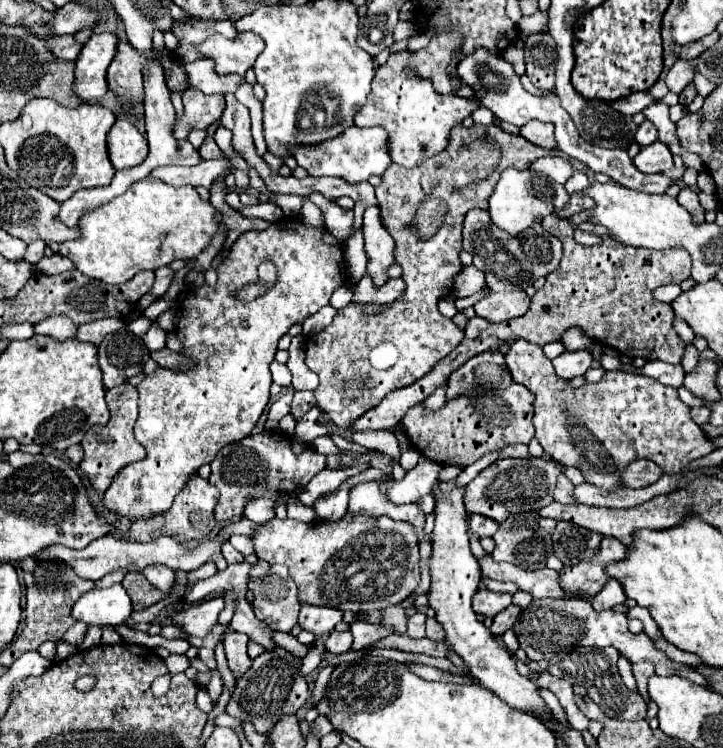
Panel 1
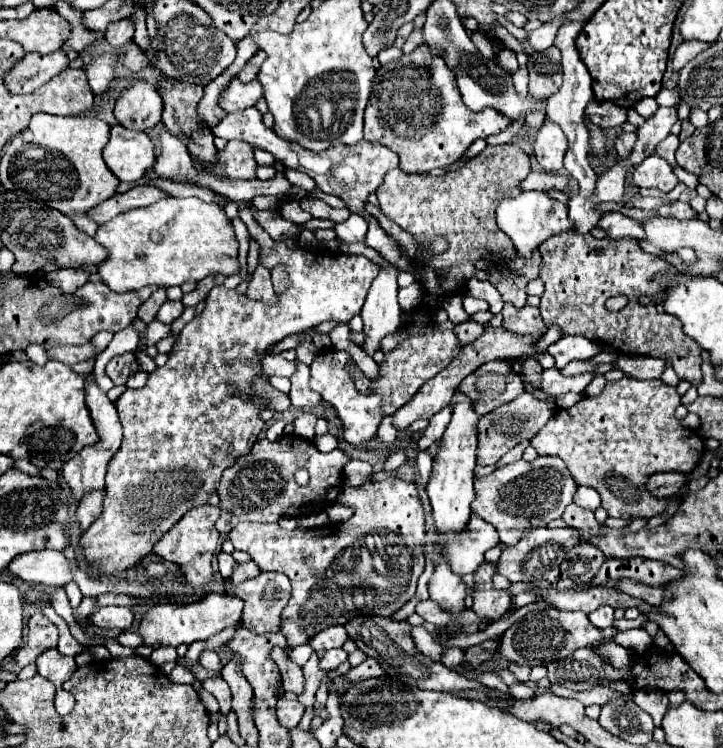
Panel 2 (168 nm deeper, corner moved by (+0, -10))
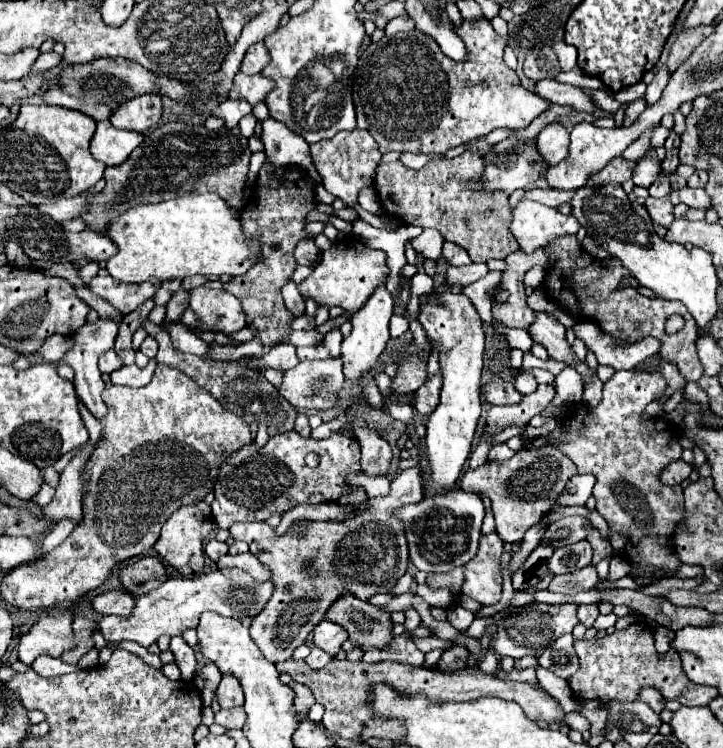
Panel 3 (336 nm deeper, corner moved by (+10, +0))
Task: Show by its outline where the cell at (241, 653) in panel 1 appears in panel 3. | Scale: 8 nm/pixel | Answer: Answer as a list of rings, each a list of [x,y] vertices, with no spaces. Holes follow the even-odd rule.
[[[223,676],[217,688],[217,702],[221,708],[235,708],[243,706],[243,690],[233,676]]]

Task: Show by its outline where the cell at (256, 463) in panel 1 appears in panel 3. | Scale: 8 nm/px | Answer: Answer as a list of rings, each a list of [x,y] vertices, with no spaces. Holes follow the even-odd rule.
[[[291,430],[291,432],[279,434],[279,436],[271,436],[267,446],[263,446],[263,448],[249,444],[249,446],[241,448],[239,452],[231,454],[225,460],[225,464],[221,466],[221,472],[219,472],[215,488],[213,488],[215,502],[211,504],[215,522],[219,528],[229,528],[235,522],[263,522],[271,514],[285,514],[289,508],[295,508],[297,504],[337,502],[343,494],[347,494],[355,488],[355,486],[347,484],[347,474],[361,470],[359,460],[361,460],[361,446],[357,444],[355,438],[349,438],[343,432],[333,432],[329,438],[323,438],[323,440],[313,440],[313,438],[305,440],[295,430]],[[309,452],[319,456],[319,464],[315,468],[309,468],[305,464],[305,456]]]

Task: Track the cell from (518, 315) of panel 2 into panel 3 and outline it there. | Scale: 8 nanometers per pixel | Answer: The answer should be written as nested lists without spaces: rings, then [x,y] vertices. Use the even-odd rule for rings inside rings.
[[[539,312],[535,322],[529,328],[529,334],[535,342],[539,342],[547,348],[549,358],[565,362],[569,368],[575,368],[581,374],[583,384],[589,384],[589,380],[595,376],[595,370],[591,370],[585,362],[575,358],[571,344],[565,340],[565,328],[555,318]]]

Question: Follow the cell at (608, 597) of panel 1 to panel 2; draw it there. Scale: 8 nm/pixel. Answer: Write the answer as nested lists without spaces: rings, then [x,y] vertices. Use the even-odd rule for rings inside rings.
[[[601,606],[599,610],[595,610],[595,612],[589,614],[589,620],[591,620],[591,624],[597,626],[597,628],[613,626],[613,608],[611,608],[611,606]]]

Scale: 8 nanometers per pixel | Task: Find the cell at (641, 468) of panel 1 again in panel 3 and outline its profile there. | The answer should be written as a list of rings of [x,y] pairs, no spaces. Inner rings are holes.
[[[675,460],[673,464],[669,464],[663,474],[661,474],[661,482],[667,486],[675,486],[681,484],[685,478],[689,478],[689,474],[693,472],[693,466],[683,462],[683,460]]]

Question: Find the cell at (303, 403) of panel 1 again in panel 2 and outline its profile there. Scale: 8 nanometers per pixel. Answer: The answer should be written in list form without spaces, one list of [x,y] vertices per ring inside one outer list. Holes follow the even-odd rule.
[[[301,412],[293,422],[295,434],[301,438],[307,438],[307,440],[313,440],[315,438],[315,420],[317,420],[317,416],[313,412]]]

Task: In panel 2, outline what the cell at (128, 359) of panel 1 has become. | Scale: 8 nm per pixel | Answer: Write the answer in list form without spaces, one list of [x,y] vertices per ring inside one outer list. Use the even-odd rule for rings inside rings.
[[[125,352],[121,356],[115,356],[109,364],[107,364],[107,376],[115,382],[115,384],[125,384],[135,372],[139,370],[139,362],[135,352]]]

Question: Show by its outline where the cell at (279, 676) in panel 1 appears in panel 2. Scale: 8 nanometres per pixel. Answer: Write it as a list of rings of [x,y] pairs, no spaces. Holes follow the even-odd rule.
[[[283,694],[277,696],[277,720],[285,728],[295,728],[303,718],[305,706],[297,700],[285,700]]]

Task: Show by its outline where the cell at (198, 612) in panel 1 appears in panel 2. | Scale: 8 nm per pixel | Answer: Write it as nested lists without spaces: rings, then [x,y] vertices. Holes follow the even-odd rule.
[[[209,594],[203,600],[189,604],[189,606],[177,606],[177,604],[151,606],[141,620],[139,636],[143,638],[143,644],[153,646],[153,648],[179,646],[179,644],[189,646],[197,640],[207,640],[209,636],[221,632],[223,628],[239,622],[241,610],[243,610],[243,602],[237,596],[227,596],[227,594]]]

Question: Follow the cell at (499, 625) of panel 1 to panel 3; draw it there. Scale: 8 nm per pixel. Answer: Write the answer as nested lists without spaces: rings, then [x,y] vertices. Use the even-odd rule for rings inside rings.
[[[455,644],[453,648],[449,648],[449,650],[445,650],[441,654],[441,658],[435,664],[435,668],[439,672],[457,672],[457,670],[463,670],[465,662],[467,662],[467,656],[469,656],[469,650],[465,646]]]

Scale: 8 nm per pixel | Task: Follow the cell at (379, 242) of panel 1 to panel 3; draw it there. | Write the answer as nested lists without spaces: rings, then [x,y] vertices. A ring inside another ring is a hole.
[[[385,286],[377,288],[377,292],[373,292],[373,296],[365,302],[365,306],[357,314],[351,316],[353,330],[341,344],[341,360],[345,364],[343,372],[345,372],[347,382],[359,384],[359,380],[365,378],[371,372],[371,368],[377,366],[379,356],[385,350],[385,344],[389,340],[389,320],[391,320],[391,316],[393,316],[393,298],[391,298],[391,294],[387,292]]]

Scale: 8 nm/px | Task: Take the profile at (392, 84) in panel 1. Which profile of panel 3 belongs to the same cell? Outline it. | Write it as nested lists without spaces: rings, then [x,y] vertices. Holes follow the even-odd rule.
[[[487,18],[461,20],[461,24],[453,24],[453,30],[457,30],[459,38],[465,42],[467,48],[467,56],[463,62],[449,60],[441,52],[439,44],[417,28],[411,32],[399,32],[393,38],[383,36],[379,42],[371,42],[359,56],[353,82],[357,128],[369,130],[373,134],[381,154],[391,150],[443,154],[497,128],[527,128],[531,120],[535,120],[549,108],[549,100],[543,100],[537,94],[525,90],[519,84],[515,70],[509,70],[505,66],[503,50],[507,46],[507,40],[493,30]]]

